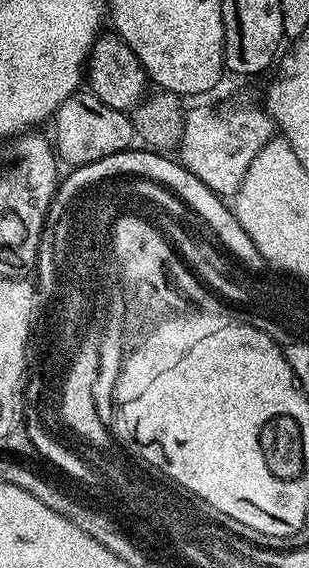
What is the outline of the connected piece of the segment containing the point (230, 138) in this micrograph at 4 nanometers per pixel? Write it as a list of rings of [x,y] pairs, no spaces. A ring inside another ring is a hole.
[[[242,102],[239,106],[224,106],[217,110],[214,106],[194,106],[186,110],[184,132],[176,147],[177,161],[193,176],[198,176],[212,190],[221,196],[232,196],[240,188],[244,180],[244,172],[248,172],[248,164],[256,158],[256,152],[264,148],[270,139],[275,137],[276,123],[261,105],[253,106],[250,102]]]

